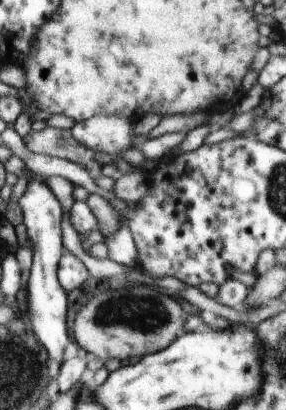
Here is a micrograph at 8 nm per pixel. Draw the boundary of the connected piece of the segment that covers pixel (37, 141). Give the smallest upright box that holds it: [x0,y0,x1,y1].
[21,127,100,179]

